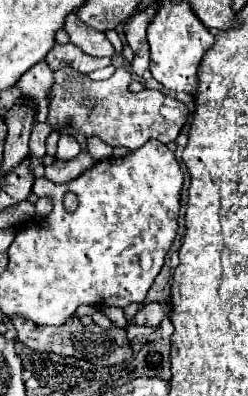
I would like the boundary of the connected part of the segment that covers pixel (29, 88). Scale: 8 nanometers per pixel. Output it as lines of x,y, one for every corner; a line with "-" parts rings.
44,60
34,64
30,70
26,70
20,76
20,80
16,82
16,86
22,90
22,94
28,94
37,100
37,122
43,123
48,118
48,94
50,94
52,84
54,84
54,72
50,70
50,66

